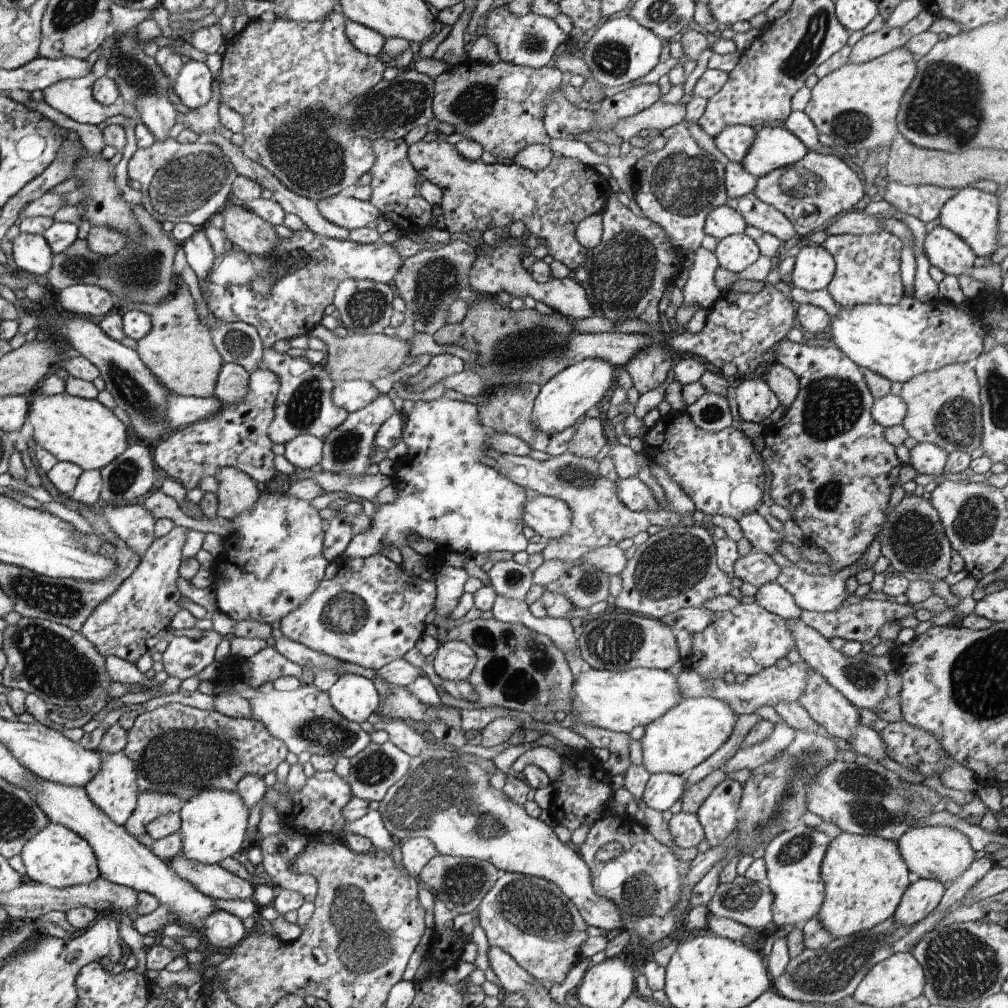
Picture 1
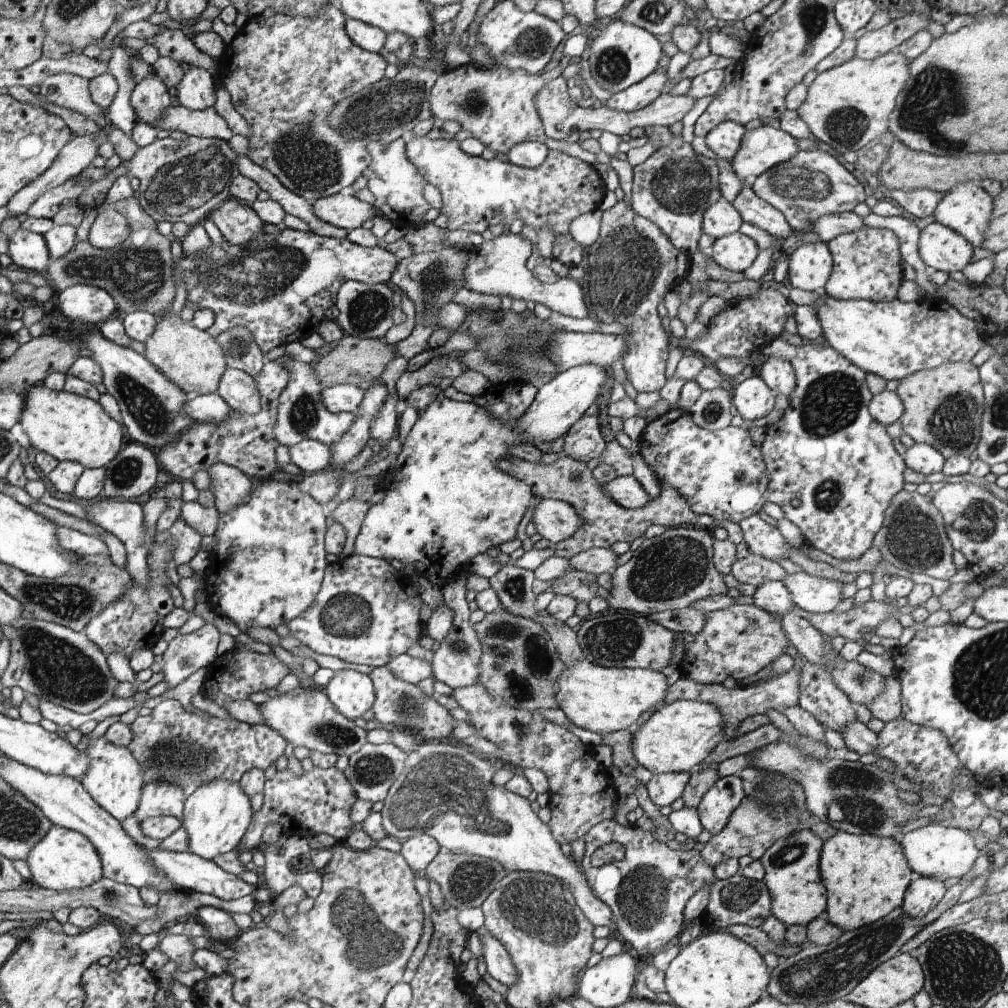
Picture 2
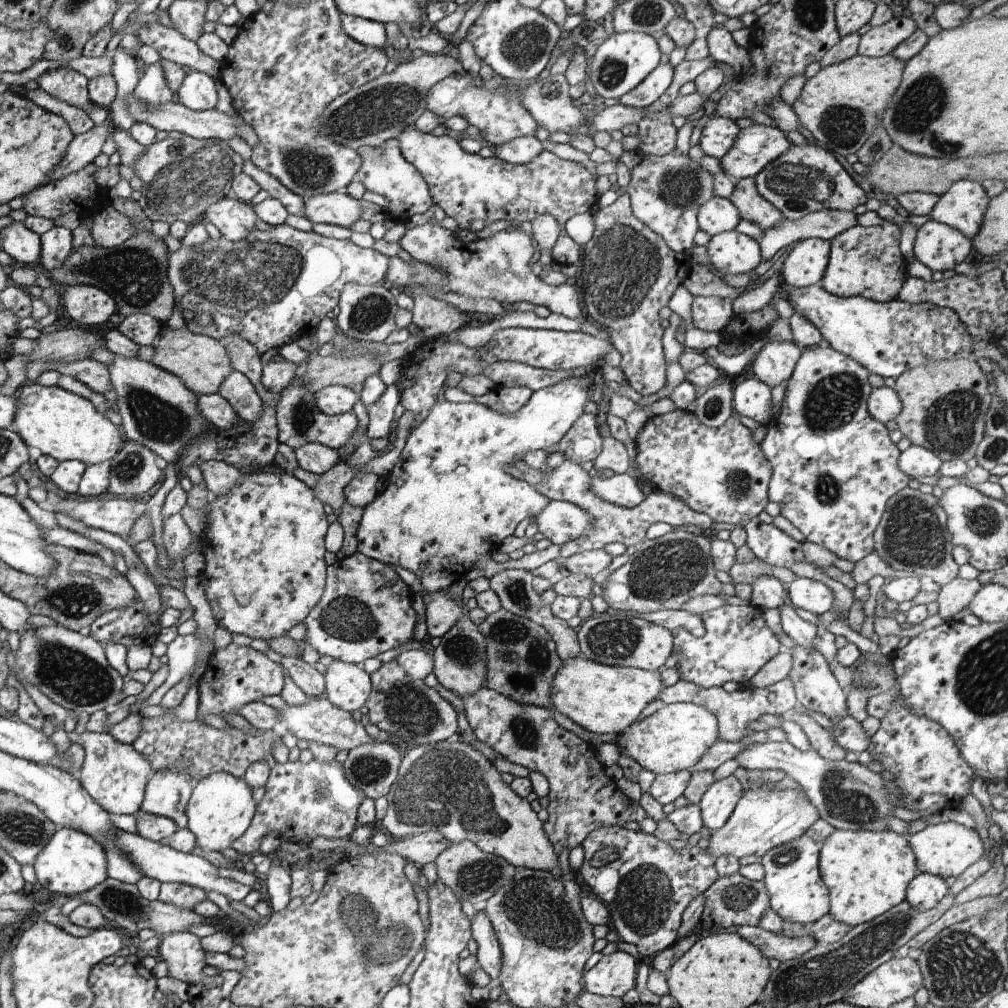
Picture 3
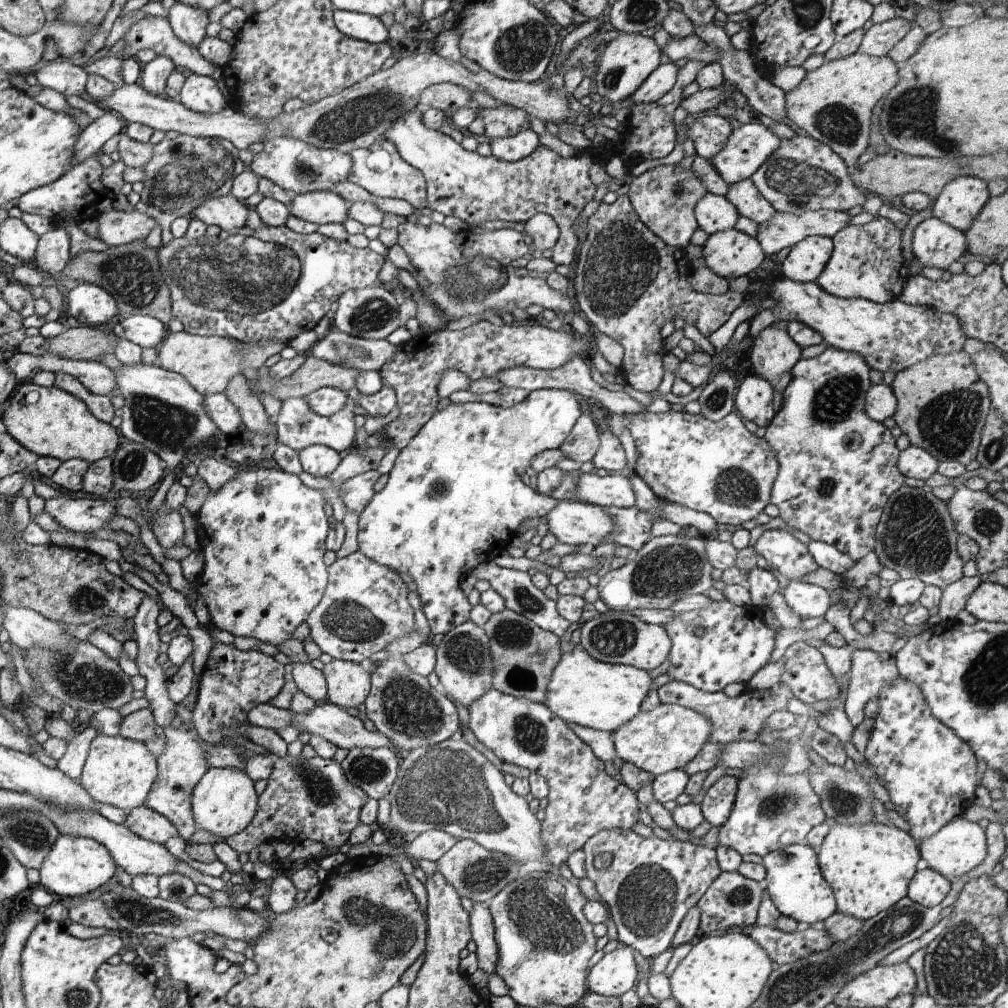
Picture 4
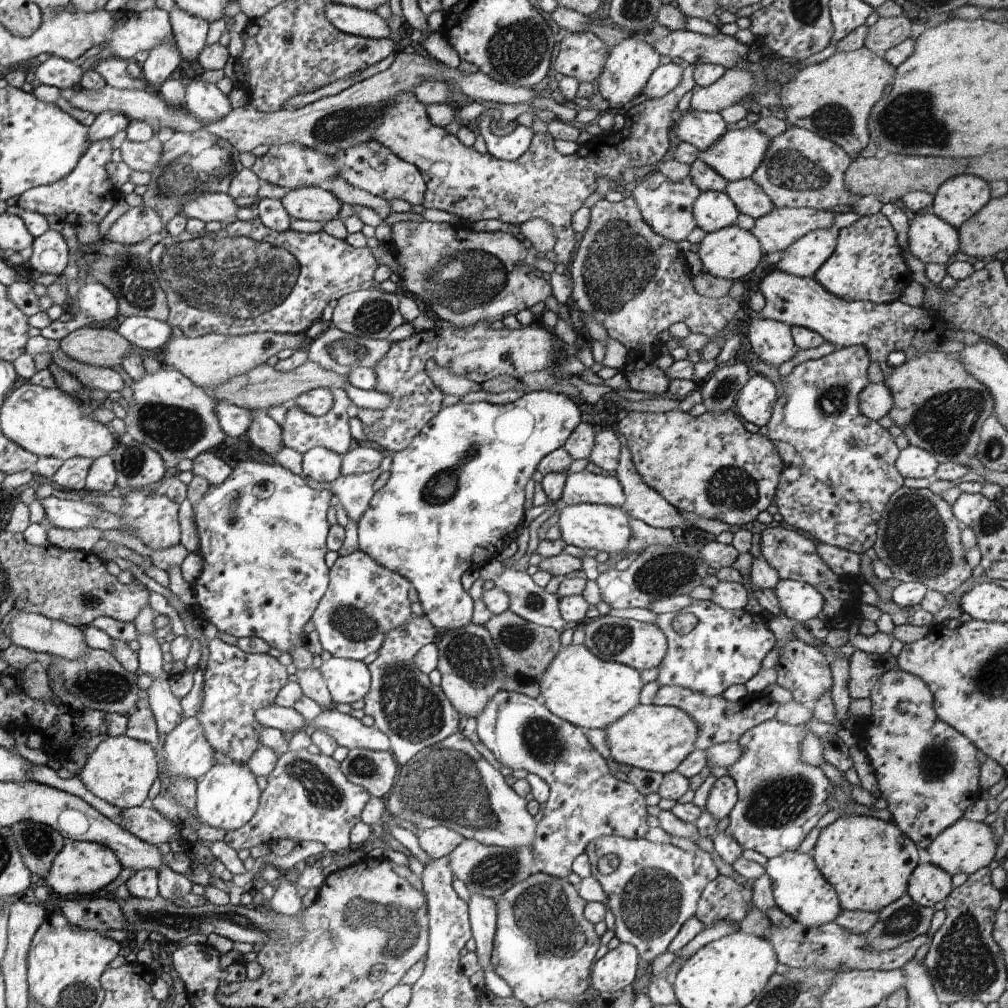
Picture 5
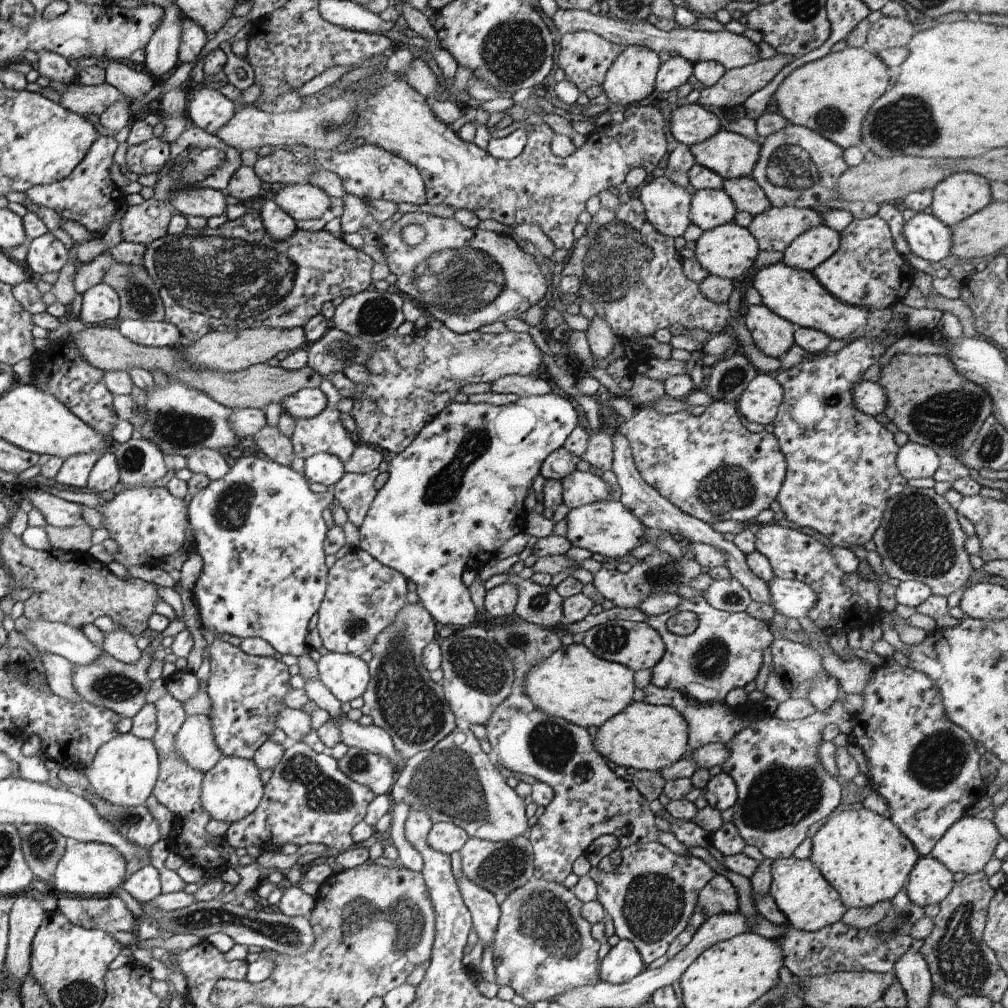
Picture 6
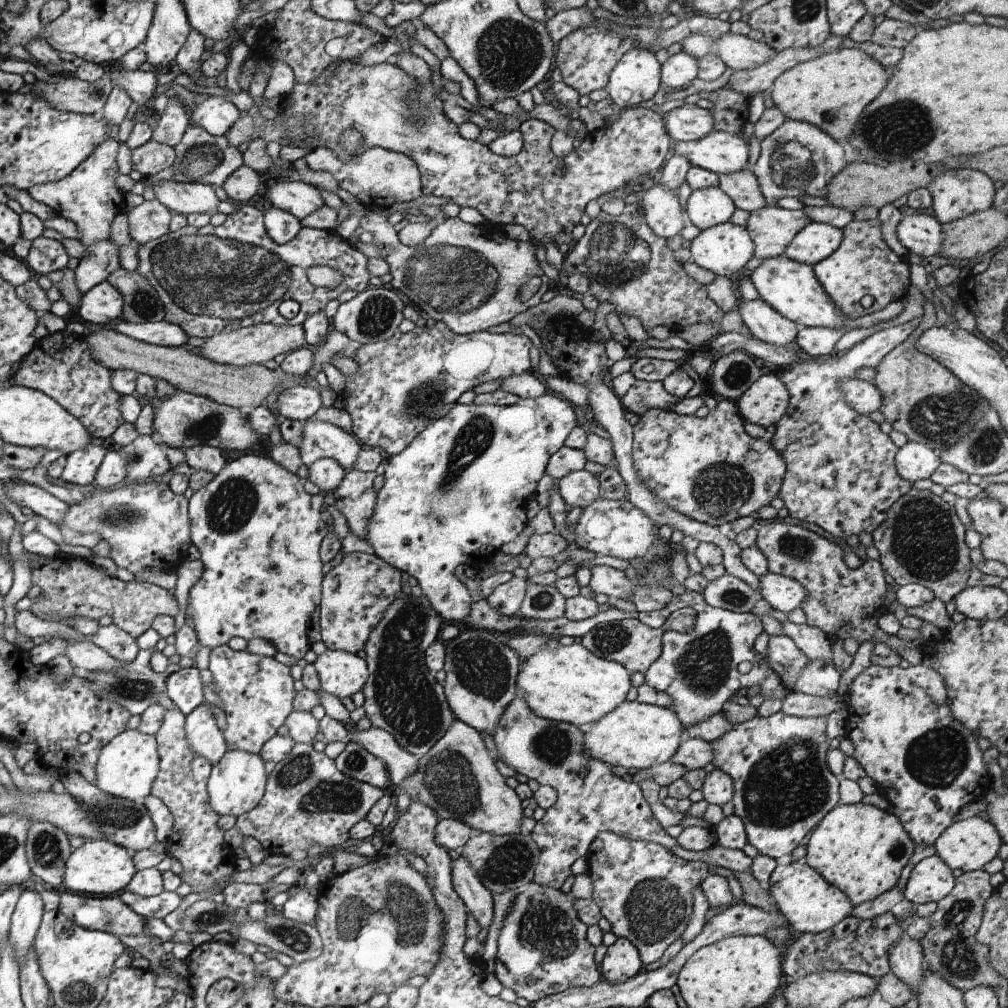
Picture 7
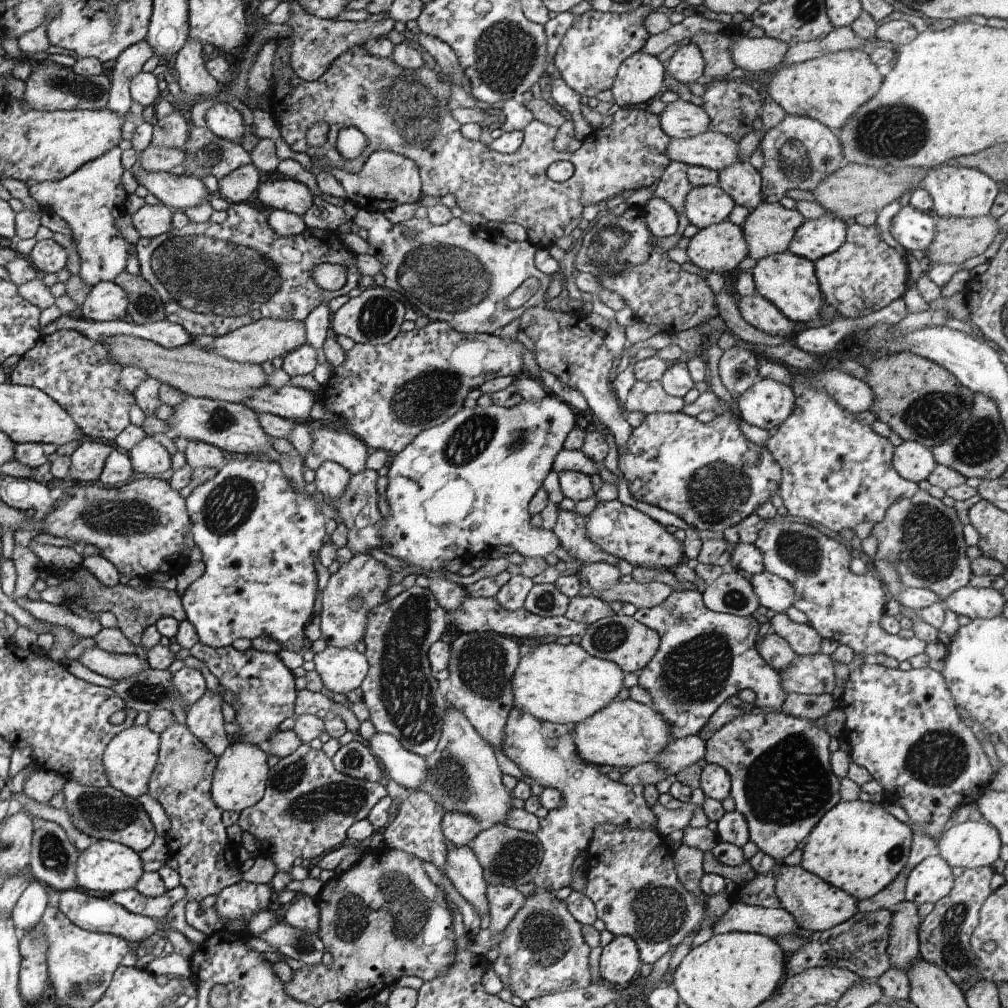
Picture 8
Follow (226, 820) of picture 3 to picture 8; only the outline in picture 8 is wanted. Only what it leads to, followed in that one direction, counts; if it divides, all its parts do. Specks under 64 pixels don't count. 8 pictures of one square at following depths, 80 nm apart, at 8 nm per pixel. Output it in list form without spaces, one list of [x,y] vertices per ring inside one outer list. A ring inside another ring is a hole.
[[[238,741],[230,744],[221,754],[217,768],[213,774],[212,793],[213,801],[224,811],[241,813],[245,808],[253,807],[265,794],[269,780],[268,762],[266,754],[258,745]]]

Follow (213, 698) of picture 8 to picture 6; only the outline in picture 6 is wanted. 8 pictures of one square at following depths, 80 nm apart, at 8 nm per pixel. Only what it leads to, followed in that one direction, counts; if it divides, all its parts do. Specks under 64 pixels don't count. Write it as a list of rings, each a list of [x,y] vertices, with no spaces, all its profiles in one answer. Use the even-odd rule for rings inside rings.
[[[204,714],[188,717],[177,733],[176,746],[181,764],[204,774],[217,767],[224,756],[214,737],[212,721]]]

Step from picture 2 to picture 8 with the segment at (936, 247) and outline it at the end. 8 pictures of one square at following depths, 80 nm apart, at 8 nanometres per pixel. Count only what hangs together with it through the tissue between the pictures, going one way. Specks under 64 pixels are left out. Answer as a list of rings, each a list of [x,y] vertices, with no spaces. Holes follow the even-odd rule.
[[[912,205],[901,206],[892,218],[889,231],[898,244],[918,256],[926,252],[933,241],[936,219]]]

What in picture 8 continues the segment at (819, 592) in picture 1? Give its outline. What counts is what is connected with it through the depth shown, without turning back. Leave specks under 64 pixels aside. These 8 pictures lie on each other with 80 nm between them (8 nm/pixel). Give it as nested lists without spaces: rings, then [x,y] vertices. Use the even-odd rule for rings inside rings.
[[[764,570],[751,575],[749,581],[760,606],[781,613],[786,612],[793,603],[795,592],[787,580]]]

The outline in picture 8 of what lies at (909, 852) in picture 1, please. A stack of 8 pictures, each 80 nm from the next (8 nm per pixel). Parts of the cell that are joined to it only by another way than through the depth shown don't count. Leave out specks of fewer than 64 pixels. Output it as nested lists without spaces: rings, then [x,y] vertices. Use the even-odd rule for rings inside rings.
[[[969,819],[952,825],[938,842],[938,854],[953,868],[973,869],[1000,866],[1001,841],[999,832],[989,822]]]

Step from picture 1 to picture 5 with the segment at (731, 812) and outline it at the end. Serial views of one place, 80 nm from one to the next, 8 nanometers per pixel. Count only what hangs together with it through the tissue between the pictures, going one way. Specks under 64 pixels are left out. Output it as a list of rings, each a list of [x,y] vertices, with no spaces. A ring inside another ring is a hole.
[[[724,776],[714,782],[708,802],[706,802],[703,810],[714,816],[716,822],[720,822],[730,815],[736,802],[737,789],[735,781],[730,776]]]

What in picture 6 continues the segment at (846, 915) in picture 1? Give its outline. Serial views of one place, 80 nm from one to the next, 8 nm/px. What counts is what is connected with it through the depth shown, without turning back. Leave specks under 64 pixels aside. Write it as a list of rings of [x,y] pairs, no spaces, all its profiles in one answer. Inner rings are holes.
[[[860,808],[860,810],[842,810],[834,816],[830,816],[814,838],[812,838],[812,854],[810,862],[820,870],[823,878],[836,890],[846,909],[864,908],[876,906],[878,902],[892,900],[907,884],[910,872],[920,860],[920,854],[914,844],[894,825],[894,822],[886,816],[880,816],[872,810]]]

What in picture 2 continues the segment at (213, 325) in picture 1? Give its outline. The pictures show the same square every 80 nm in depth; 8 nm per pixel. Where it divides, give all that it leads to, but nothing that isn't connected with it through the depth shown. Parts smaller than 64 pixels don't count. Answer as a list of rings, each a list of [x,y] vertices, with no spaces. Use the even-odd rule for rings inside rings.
[[[246,326],[230,327],[216,336],[215,340],[222,348],[227,367],[256,379],[265,366],[266,359],[260,346],[256,344],[256,338],[252,336],[252,330],[248,330]]]

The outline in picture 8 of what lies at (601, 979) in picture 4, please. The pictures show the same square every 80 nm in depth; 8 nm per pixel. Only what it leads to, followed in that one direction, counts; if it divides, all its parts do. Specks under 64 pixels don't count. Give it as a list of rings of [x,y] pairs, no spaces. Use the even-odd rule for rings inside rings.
[[[628,935],[615,936],[602,949],[599,961],[605,982],[618,988],[628,987],[638,977],[642,963],[638,945]]]

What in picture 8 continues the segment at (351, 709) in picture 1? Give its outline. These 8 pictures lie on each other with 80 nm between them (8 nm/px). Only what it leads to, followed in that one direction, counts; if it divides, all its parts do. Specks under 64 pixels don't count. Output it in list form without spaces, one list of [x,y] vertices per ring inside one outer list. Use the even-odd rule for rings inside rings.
[[[327,645],[314,655],[315,669],[330,692],[346,694],[358,688],[368,674],[369,662],[364,653],[355,648]]]

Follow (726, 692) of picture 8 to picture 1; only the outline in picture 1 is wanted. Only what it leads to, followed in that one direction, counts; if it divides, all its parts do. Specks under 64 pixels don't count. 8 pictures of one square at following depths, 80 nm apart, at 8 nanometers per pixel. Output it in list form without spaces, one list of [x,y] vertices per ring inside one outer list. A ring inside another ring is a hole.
[[[738,604],[724,612],[716,611],[716,620],[692,636],[692,652],[685,659],[689,668],[702,678],[723,678],[724,674],[758,674],[764,667],[776,665],[779,659],[796,650],[796,640],[787,622],[754,604]]]

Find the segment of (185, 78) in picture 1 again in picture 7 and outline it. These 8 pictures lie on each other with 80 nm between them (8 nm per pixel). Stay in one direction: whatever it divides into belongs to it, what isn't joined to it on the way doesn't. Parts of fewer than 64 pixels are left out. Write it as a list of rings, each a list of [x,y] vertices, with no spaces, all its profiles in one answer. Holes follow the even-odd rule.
[[[213,96],[193,106],[190,123],[200,125],[212,135],[225,136],[241,116],[238,107],[222,96]]]

